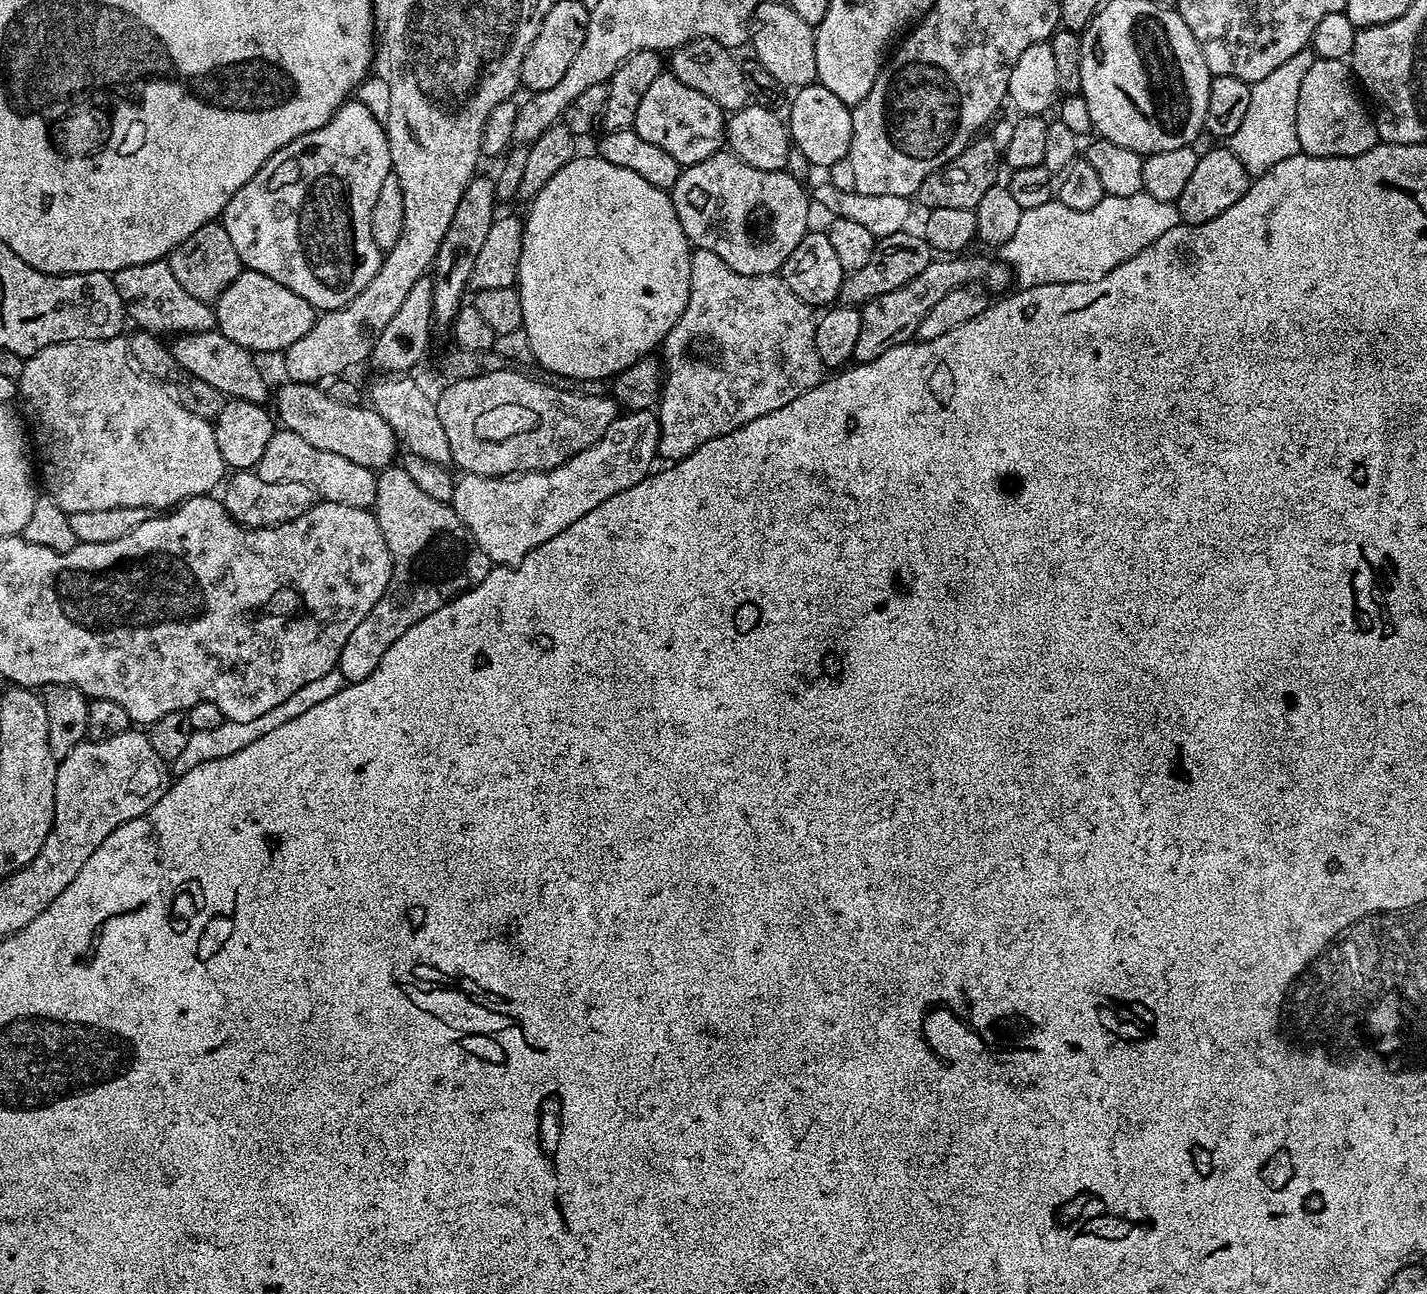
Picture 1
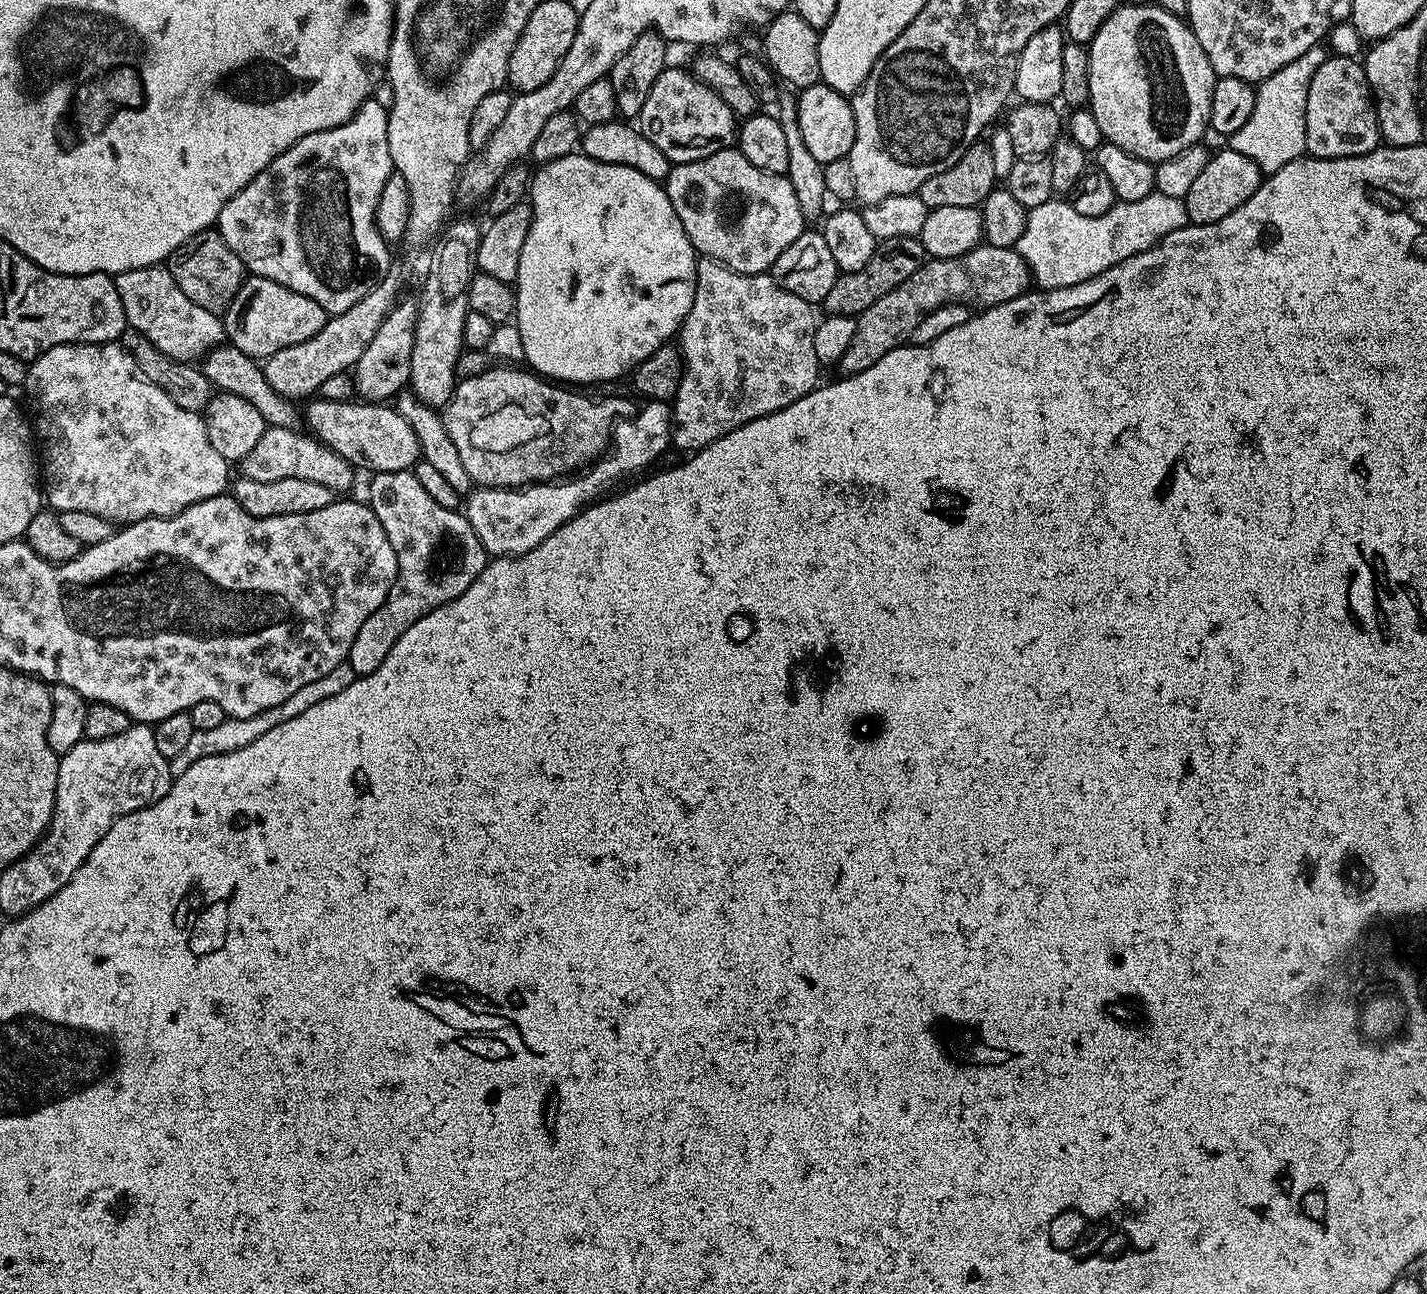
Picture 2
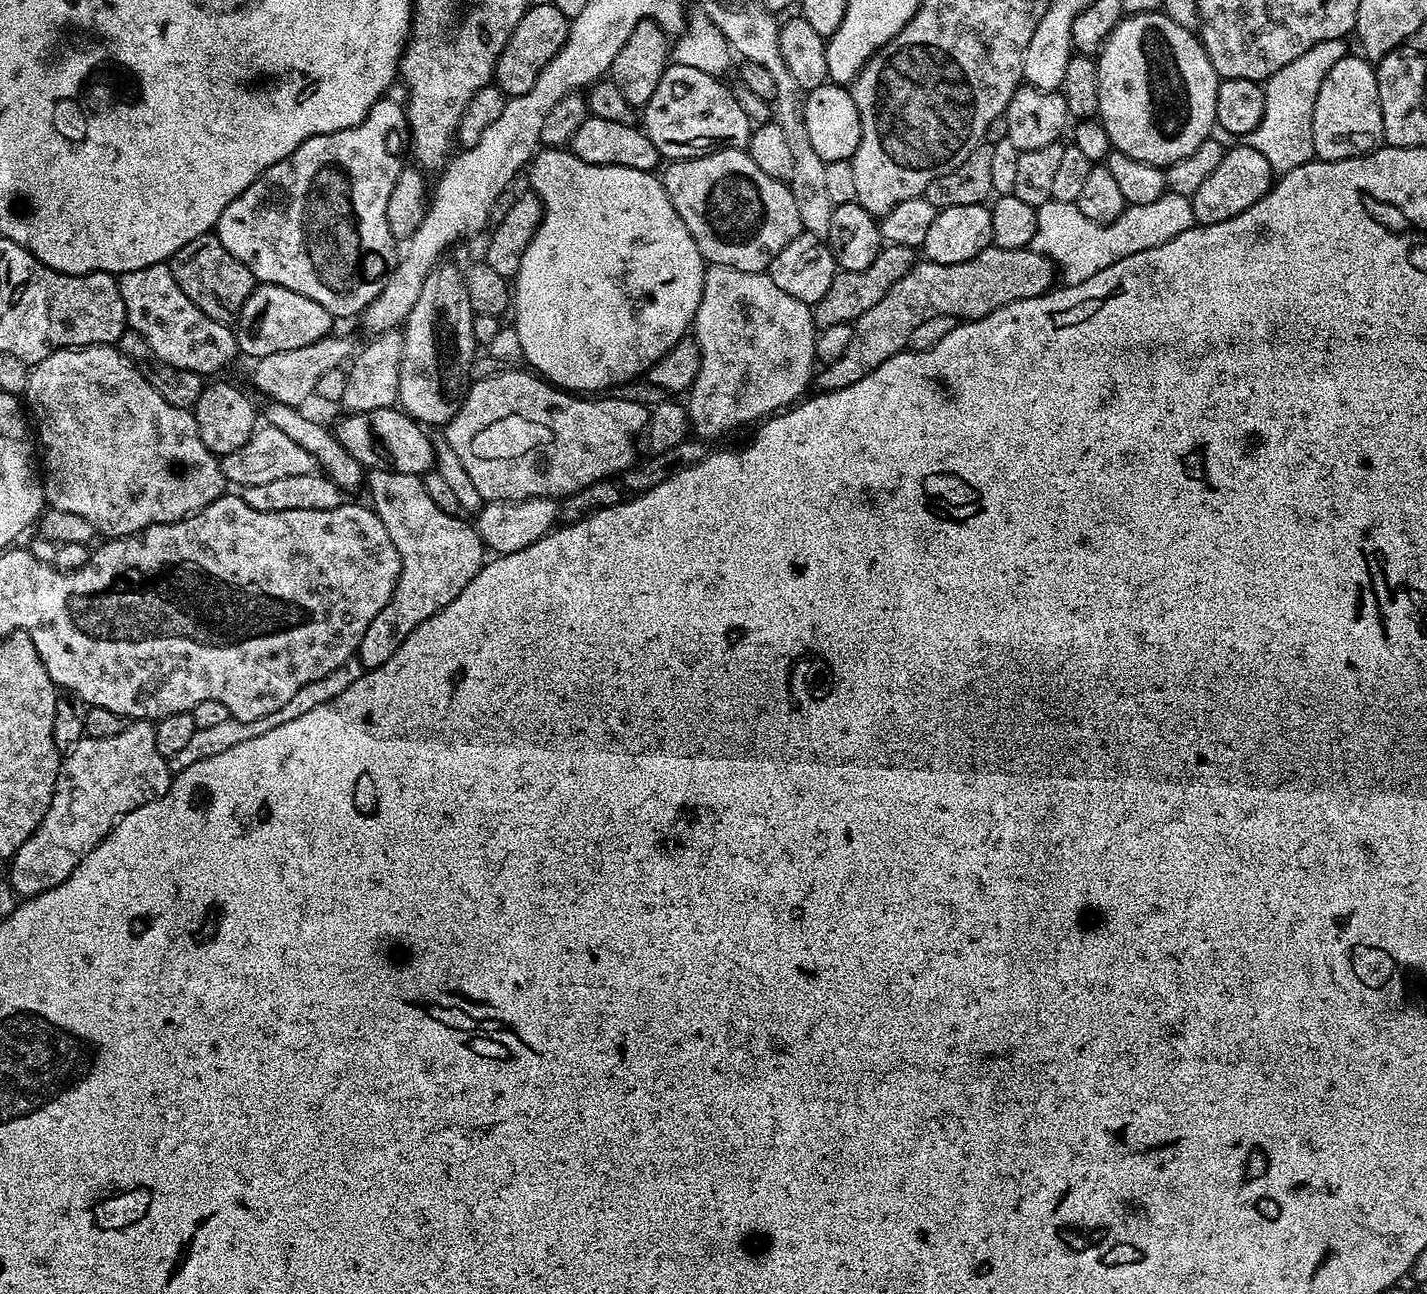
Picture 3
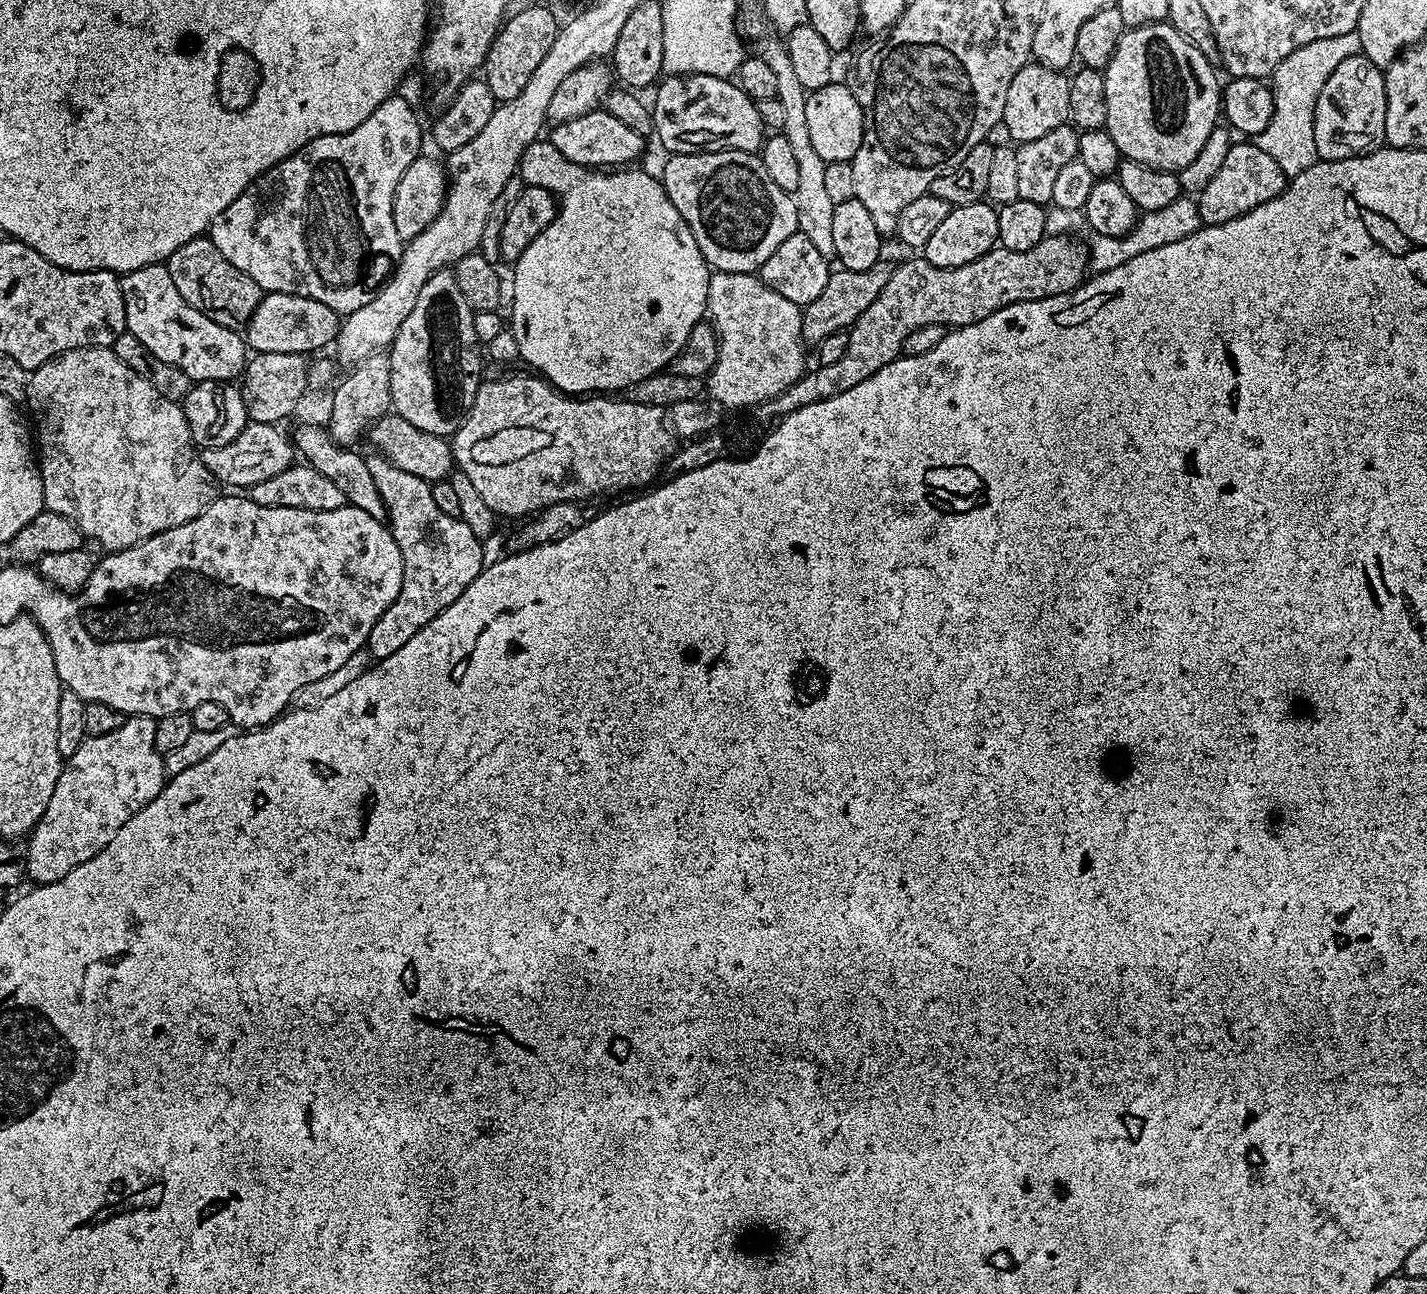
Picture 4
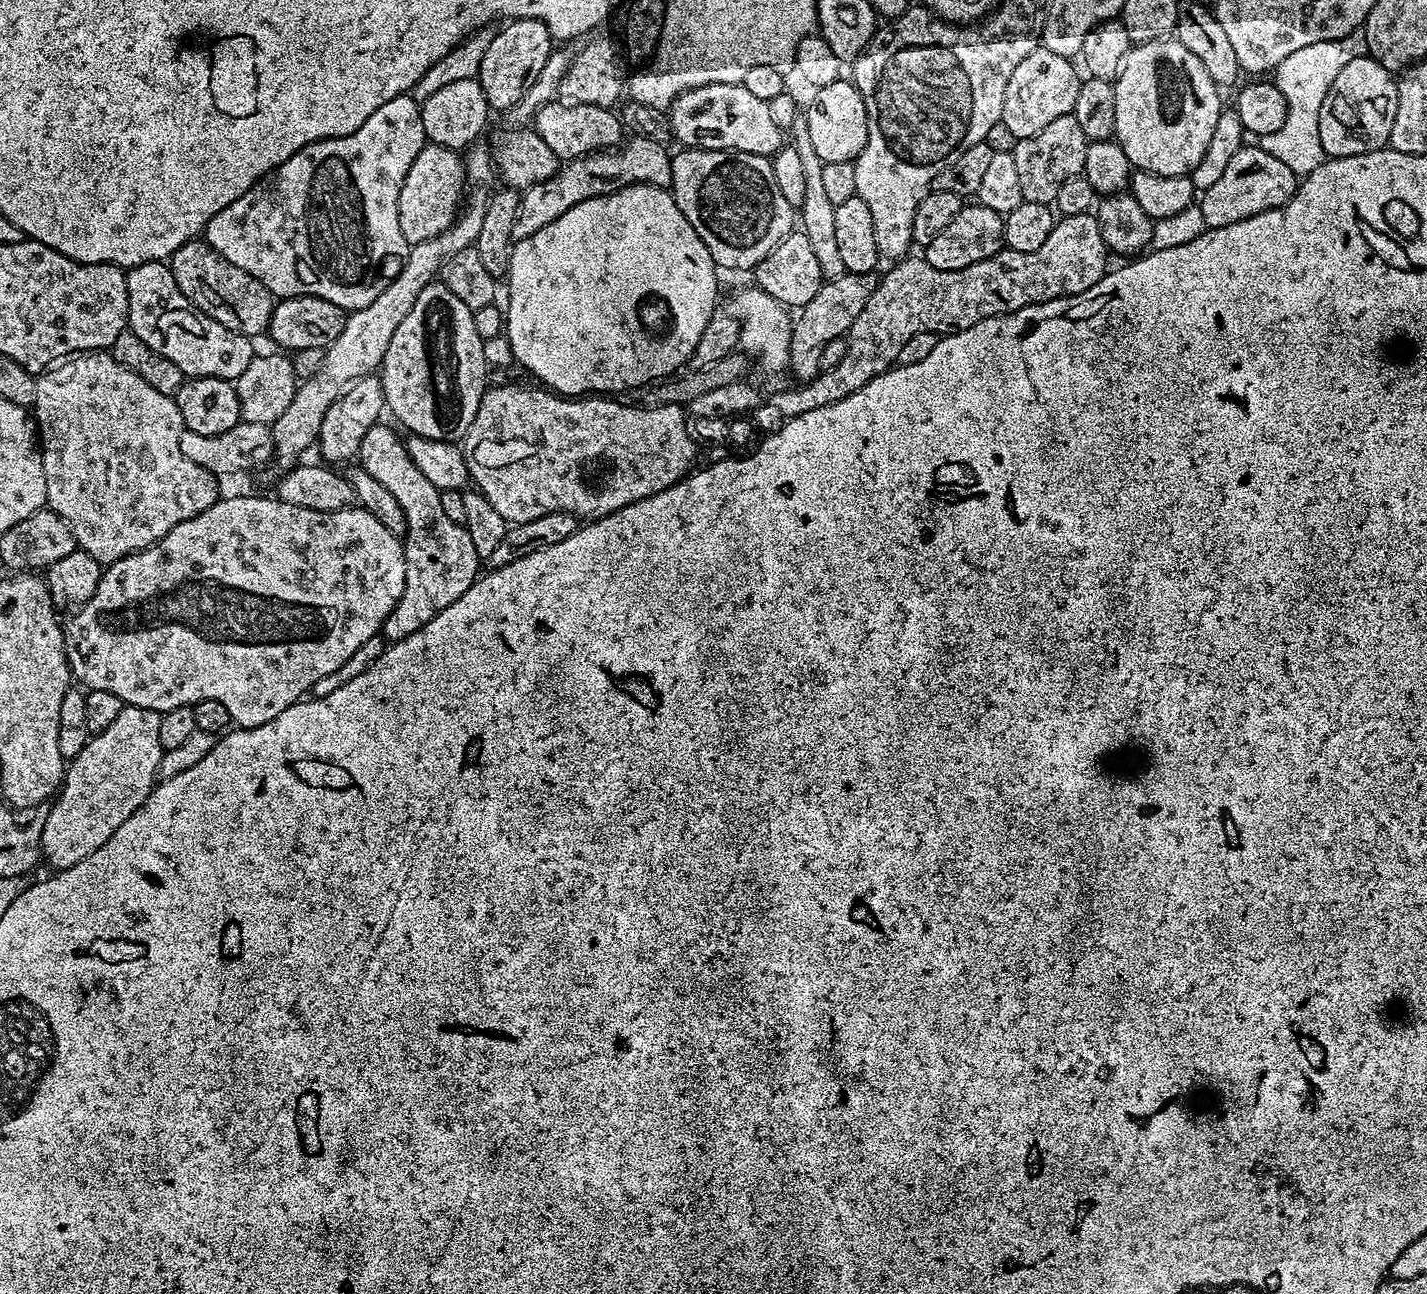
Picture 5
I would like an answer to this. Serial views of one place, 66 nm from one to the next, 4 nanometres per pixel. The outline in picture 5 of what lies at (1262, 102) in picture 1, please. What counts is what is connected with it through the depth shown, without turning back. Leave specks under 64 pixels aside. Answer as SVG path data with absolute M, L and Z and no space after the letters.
M1357 30L1341 40L1314 42L1314 46L1306 46L1296 54L1282 58L1280 65L1274 69L1276 88L1282 90L1282 98L1286 98L1286 122L1282 130L1259 137L1258 146L1266 150L1266 154L1290 166L1296 177L1308 176L1324 163L1326 157L1322 150L1322 138L1318 136L1318 114L1322 114L1322 101L1326 99L1330 86L1336 82L1342 66L1346 66L1346 62L1354 62L1354 58L1365 55L1367 51L1368 43L1364 41L1363 31Z

